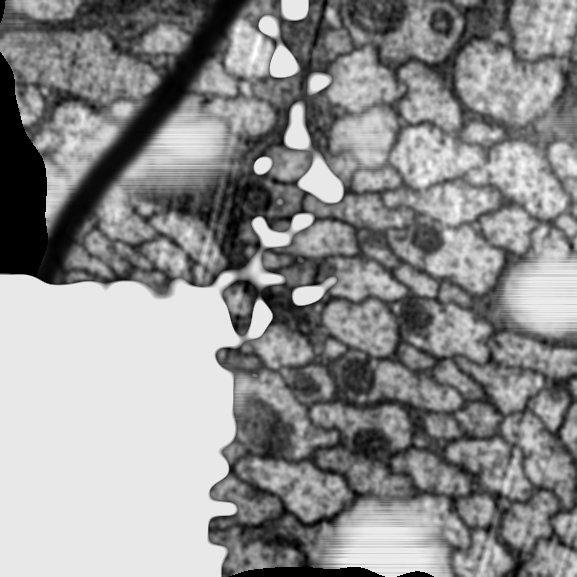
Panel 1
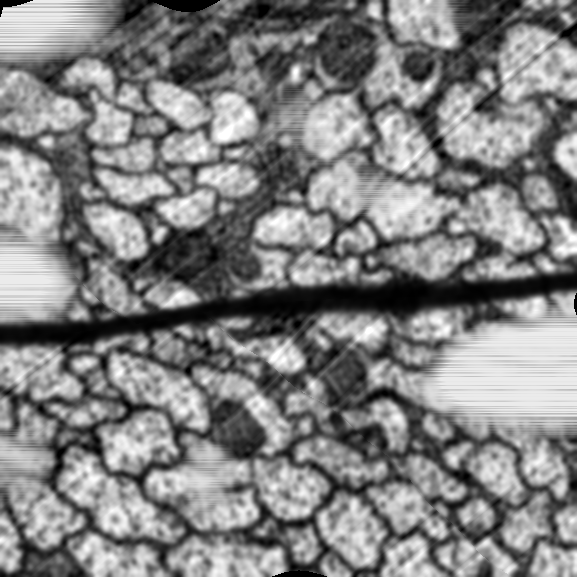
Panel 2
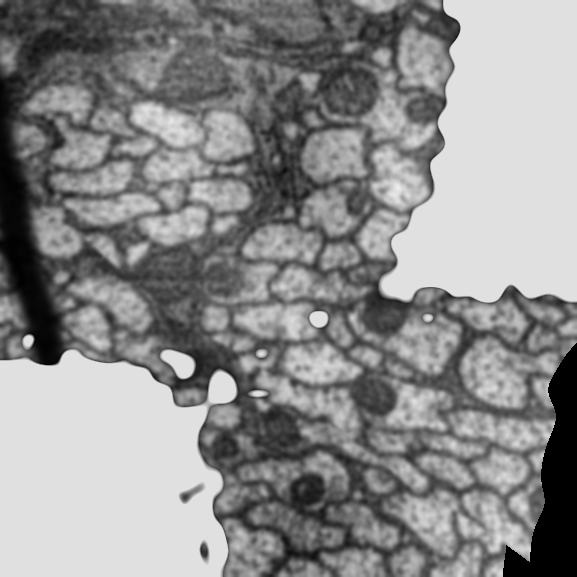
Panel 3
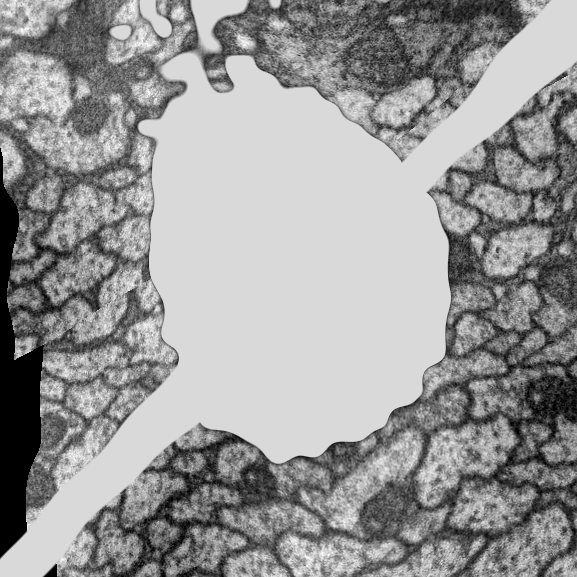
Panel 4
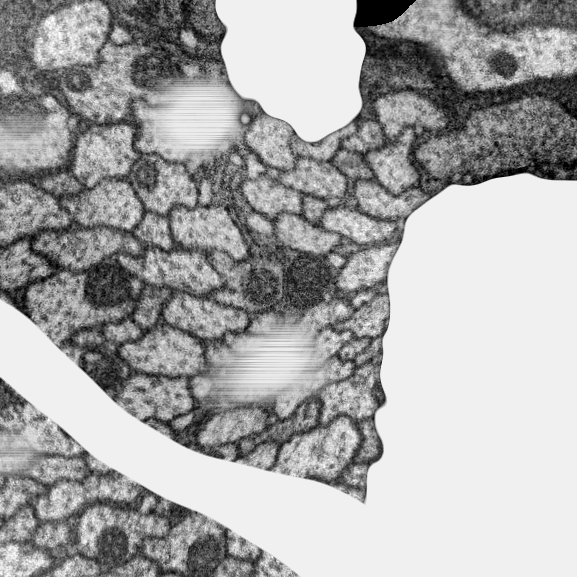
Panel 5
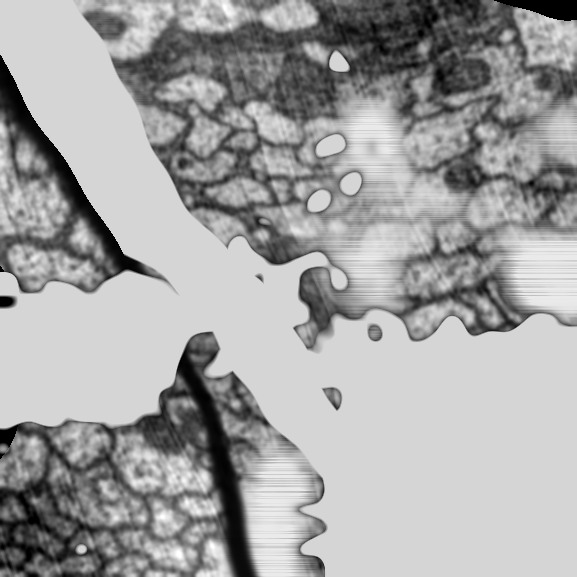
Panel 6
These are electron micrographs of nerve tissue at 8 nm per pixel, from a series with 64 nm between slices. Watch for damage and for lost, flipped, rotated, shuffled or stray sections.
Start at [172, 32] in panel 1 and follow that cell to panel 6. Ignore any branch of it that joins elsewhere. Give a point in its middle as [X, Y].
[192, 86]

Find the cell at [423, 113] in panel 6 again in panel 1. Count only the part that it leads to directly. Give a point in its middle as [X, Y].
[335, 41]

